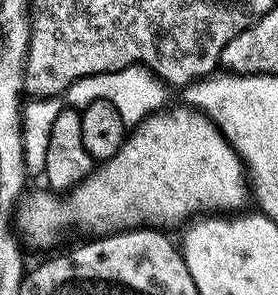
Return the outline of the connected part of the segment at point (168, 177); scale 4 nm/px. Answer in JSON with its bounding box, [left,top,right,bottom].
[16,109,251,247]

